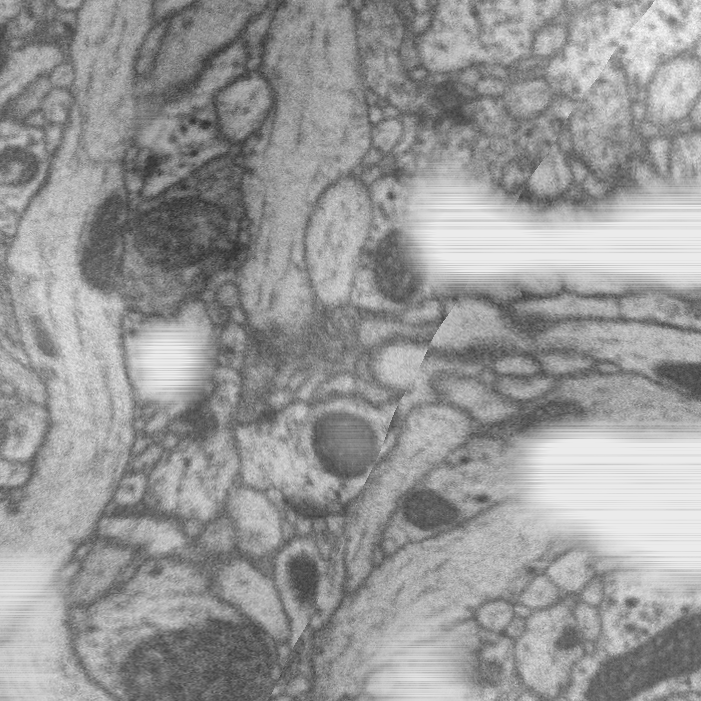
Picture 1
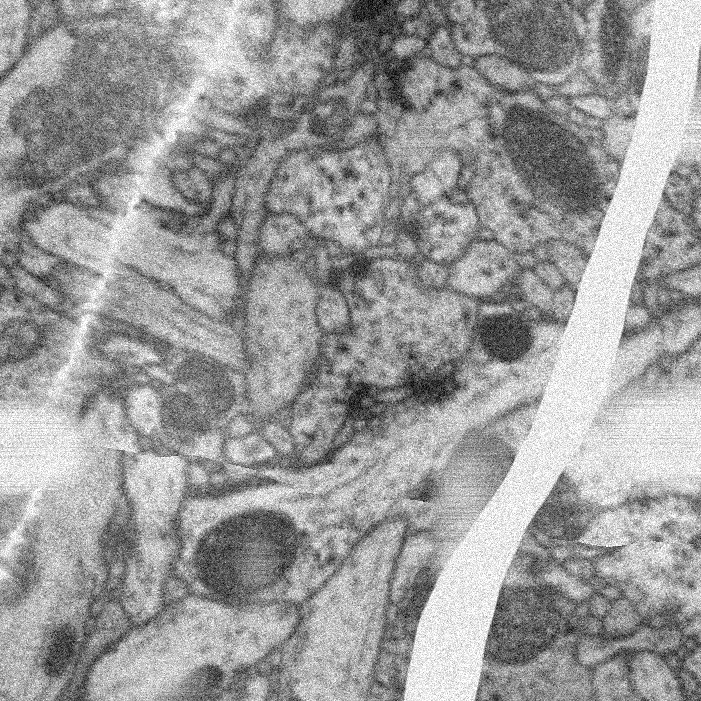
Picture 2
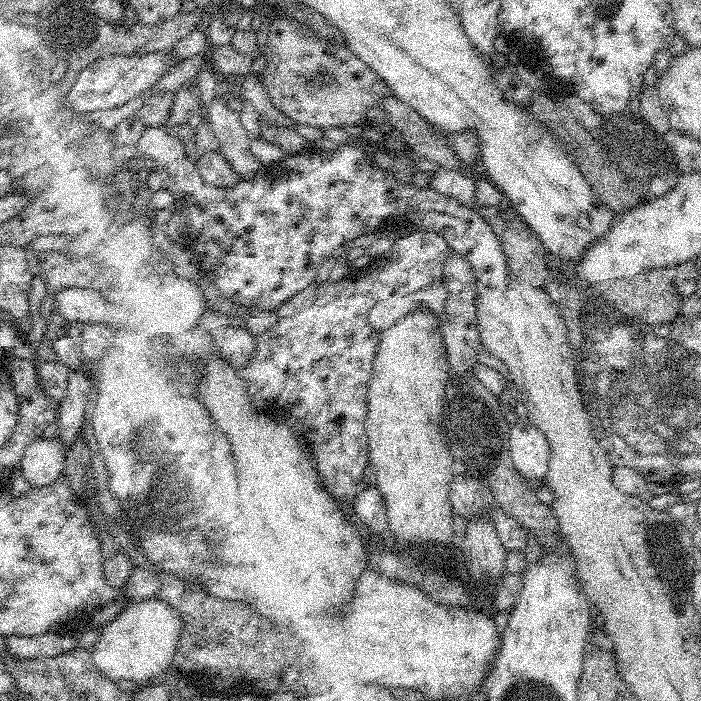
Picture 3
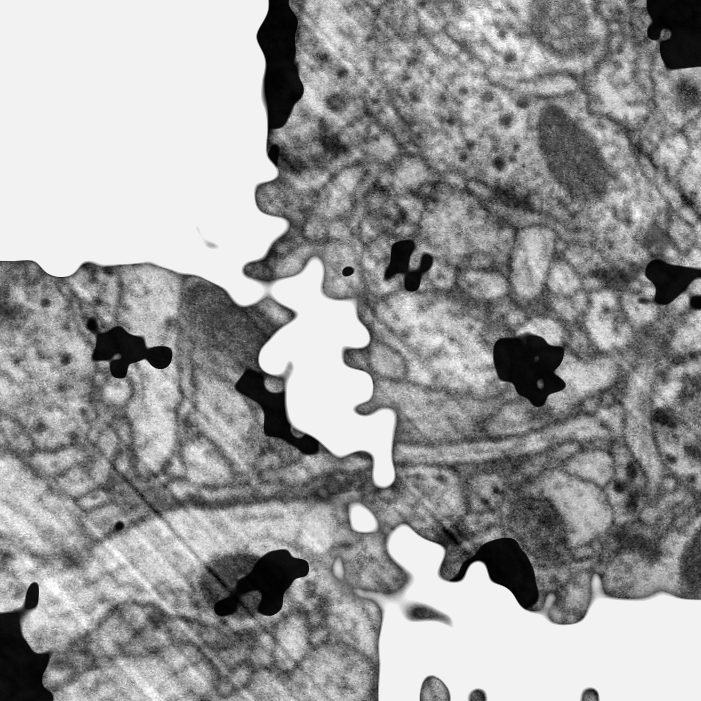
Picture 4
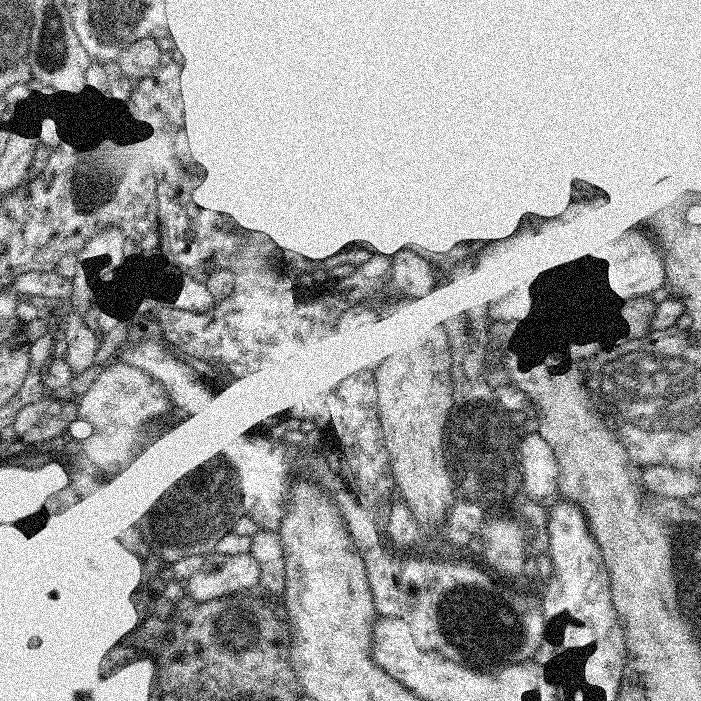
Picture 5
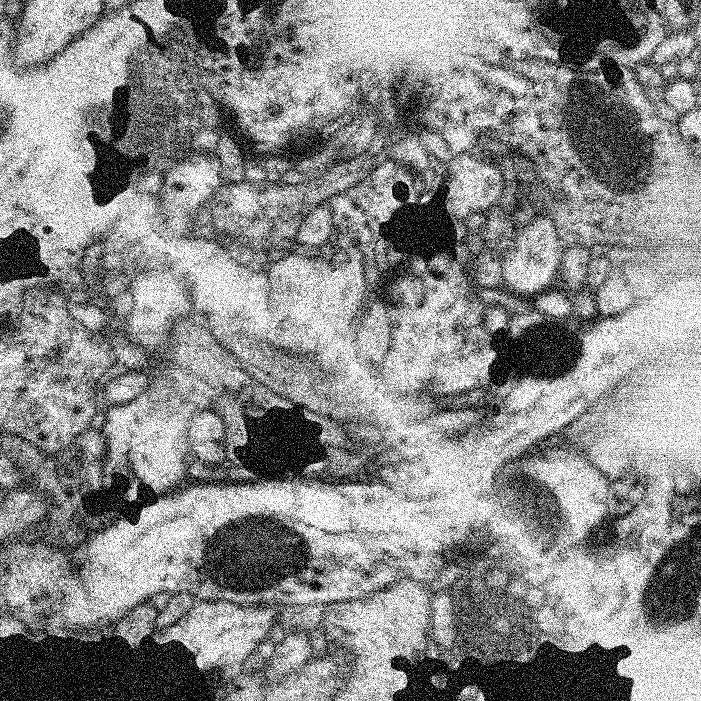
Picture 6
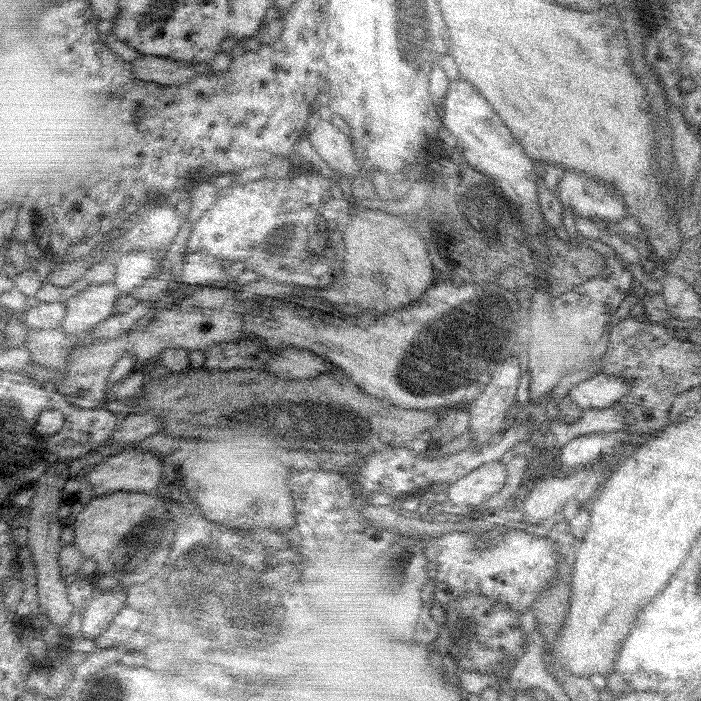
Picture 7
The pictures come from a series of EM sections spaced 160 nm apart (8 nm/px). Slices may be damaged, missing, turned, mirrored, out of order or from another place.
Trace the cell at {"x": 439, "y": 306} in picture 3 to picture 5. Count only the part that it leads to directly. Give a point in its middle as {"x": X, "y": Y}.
{"x": 412, "y": 274}

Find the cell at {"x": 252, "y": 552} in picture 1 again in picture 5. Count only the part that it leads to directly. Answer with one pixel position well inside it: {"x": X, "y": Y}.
{"x": 537, "y": 463}

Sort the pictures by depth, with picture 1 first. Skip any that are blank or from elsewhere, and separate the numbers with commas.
1, 7, 4, 6, 2, 5, 3

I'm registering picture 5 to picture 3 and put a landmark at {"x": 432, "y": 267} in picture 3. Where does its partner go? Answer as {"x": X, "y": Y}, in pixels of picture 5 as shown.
{"x": 397, "y": 282}

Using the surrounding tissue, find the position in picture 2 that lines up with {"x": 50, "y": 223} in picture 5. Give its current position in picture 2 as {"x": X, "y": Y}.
{"x": 659, "y": 231}

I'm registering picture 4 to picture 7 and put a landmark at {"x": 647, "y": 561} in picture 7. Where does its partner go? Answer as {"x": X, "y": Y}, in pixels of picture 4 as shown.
{"x": 38, "y": 547}

